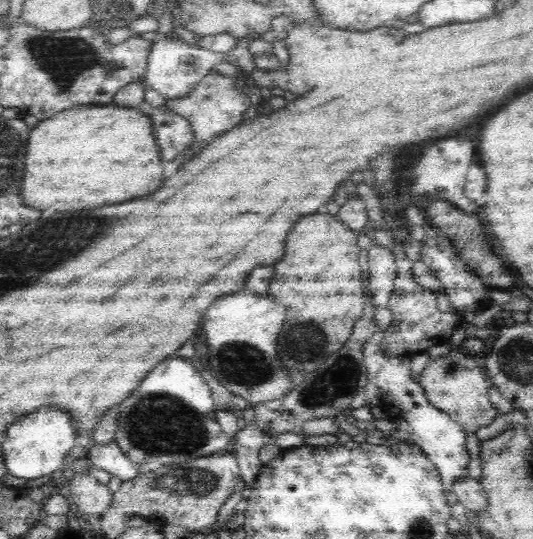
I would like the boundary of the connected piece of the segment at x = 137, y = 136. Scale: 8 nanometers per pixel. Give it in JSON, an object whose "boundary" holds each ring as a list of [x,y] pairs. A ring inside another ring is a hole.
{"boundary":[[[109,104],[75,106],[41,121],[31,137],[27,149],[27,171],[23,181],[23,197],[35,209],[89,209],[101,205],[115,205],[135,197],[155,193],[163,183],[161,149],[156,139],[154,122],[139,108],[124,108]]]}

